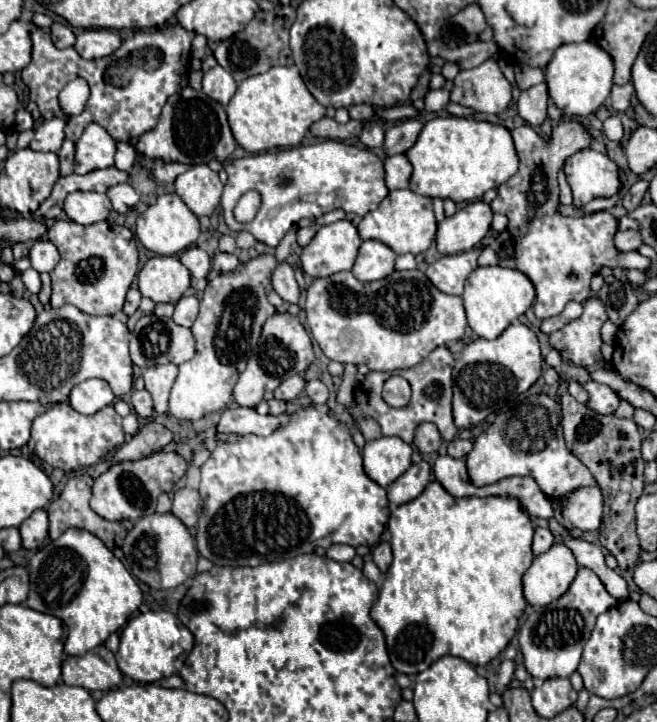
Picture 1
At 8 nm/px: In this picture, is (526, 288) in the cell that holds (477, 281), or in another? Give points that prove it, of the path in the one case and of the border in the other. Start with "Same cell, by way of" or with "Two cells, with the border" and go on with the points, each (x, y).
Same cell, by way of (500, 287)

